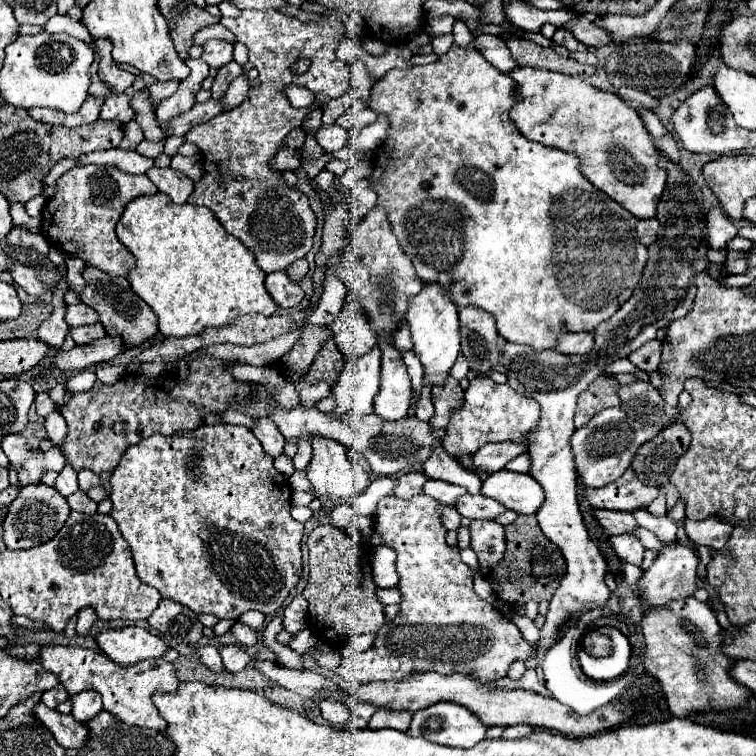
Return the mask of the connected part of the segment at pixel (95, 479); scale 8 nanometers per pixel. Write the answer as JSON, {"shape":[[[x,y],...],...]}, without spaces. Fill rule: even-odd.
{"shape":[[[87,469],[79,471],[77,477],[79,477],[79,489],[85,491],[85,493],[87,493],[91,487],[97,487],[97,485],[99,485],[99,475],[95,475],[95,473],[87,471]]]}

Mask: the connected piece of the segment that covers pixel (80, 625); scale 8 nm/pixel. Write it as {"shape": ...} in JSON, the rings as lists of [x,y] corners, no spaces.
{"shape":[[[91,608],[83,609],[78,613],[76,632],[78,635],[86,636],[92,627],[92,623],[97,619]]]}

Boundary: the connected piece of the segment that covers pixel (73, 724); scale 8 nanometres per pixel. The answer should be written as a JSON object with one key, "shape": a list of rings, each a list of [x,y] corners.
{"shape":[[[39,703],[35,707],[35,715],[53,733],[53,737],[57,739],[57,743],[61,747],[65,747],[65,749],[85,747],[85,743],[89,739],[89,729],[87,729],[87,725],[79,723],[73,715],[61,715],[59,711],[45,707],[43,703]]]}

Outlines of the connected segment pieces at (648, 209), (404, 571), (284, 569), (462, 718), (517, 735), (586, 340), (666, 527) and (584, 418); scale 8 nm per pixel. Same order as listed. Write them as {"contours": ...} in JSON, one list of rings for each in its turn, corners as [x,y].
{"contours":[[[[517,67],[509,77],[519,87],[519,101],[509,115],[531,141],[569,151],[581,159],[581,173],[637,219],[653,219],[667,173],[657,165],[659,153],[639,113],[619,95],[591,87],[581,77],[545,69]]],[[[417,495],[409,501],[401,501],[395,497],[383,497],[377,503],[377,511],[373,515],[373,531],[383,539],[383,545],[391,547],[397,553],[395,569],[399,575],[397,589],[401,593],[399,613],[393,621],[385,623],[377,633],[373,645],[353,657],[343,657],[341,667],[337,667],[337,675],[345,681],[403,681],[415,673],[435,671],[441,675],[471,675],[481,683],[489,683],[507,675],[507,669],[513,661],[525,661],[531,653],[531,643],[527,643],[511,621],[507,621],[491,603],[481,599],[473,589],[473,571],[461,561],[459,549],[449,547],[445,541],[447,529],[441,525],[441,509],[443,505],[433,501],[427,495]]],[[[201,425],[195,431],[175,433],[173,437],[153,435],[143,439],[141,443],[129,447],[121,457],[117,469],[111,475],[111,495],[109,495],[113,509],[111,515],[119,525],[121,535],[131,545],[137,577],[145,583],[155,587],[165,599],[171,597],[177,603],[189,607],[195,613],[211,613],[217,619],[231,619],[237,621],[241,613],[257,609],[265,615],[273,615],[281,609],[287,595],[297,587],[301,579],[301,539],[303,539],[303,523],[295,521],[289,513],[291,503],[291,487],[285,475],[281,475],[273,467],[273,459],[263,453],[259,439],[253,435],[251,429],[239,425]]],[[[439,701],[437,705],[425,707],[425,709],[421,709],[421,711],[417,711],[413,715],[411,729],[407,731],[407,735],[413,735],[413,737],[421,735],[427,741],[437,743],[437,745],[445,745],[445,747],[463,747],[463,749],[469,749],[469,747],[473,747],[473,745],[477,745],[479,741],[485,739],[487,729],[489,727],[473,711],[469,711],[467,707],[457,705],[453,701]]],[[[515,725],[515,727],[507,727],[503,737],[505,739],[521,739],[521,737],[529,737],[535,729],[531,725]]],[[[563,333],[557,339],[555,349],[565,355],[575,355],[575,353],[589,353],[593,347],[593,335],[591,333]]],[[[637,509],[633,515],[641,527],[653,531],[665,545],[677,543],[677,525],[669,517],[653,517],[647,509]]],[[[611,375],[597,377],[583,393],[579,393],[577,409],[575,409],[575,427],[583,427],[589,419],[607,407],[619,407],[617,401],[617,387],[619,383]]]]}

